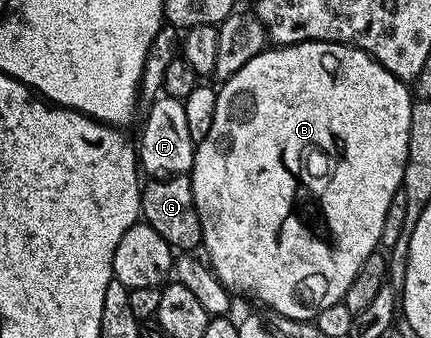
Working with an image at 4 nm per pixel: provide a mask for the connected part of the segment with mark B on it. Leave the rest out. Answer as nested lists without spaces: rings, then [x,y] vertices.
[[[299,42],[293,46],[276,46],[275,48],[265,48],[261,54],[254,56],[254,60],[242,64],[234,76],[230,76],[225,82],[219,83],[216,92],[216,103],[214,104],[214,121],[210,124],[210,132],[206,135],[206,140],[196,143],[196,155],[194,164],[190,171],[192,187],[194,188],[194,204],[198,208],[198,216],[202,224],[202,250],[206,255],[206,261],[211,266],[212,271],[218,276],[218,280],[233,295],[245,294],[248,298],[253,298],[256,302],[261,302],[264,308],[276,310],[282,316],[302,320],[303,322],[313,321],[324,308],[344,301],[346,292],[350,284],[354,284],[354,276],[358,276],[358,268],[366,264],[366,260],[371,254],[377,253],[382,236],[382,224],[386,224],[386,212],[390,212],[390,204],[394,196],[401,193],[403,184],[403,170],[406,168],[408,145],[410,144],[410,122],[411,110],[414,103],[414,94],[409,83],[403,82],[398,76],[394,76],[378,60],[374,60],[357,46],[343,46],[341,42]]]

